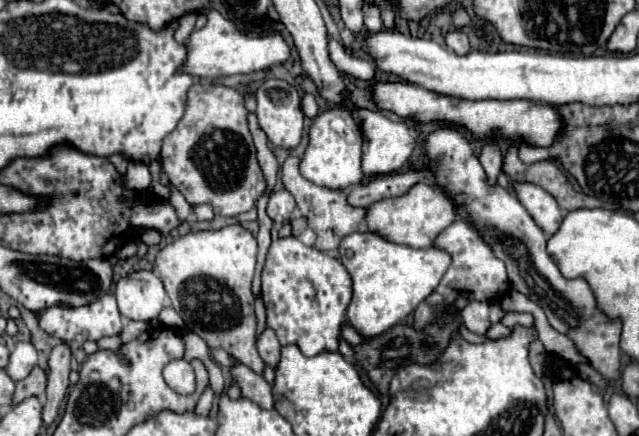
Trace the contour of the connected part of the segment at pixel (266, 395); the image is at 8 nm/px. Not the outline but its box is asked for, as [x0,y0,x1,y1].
[230,362,274,410]

